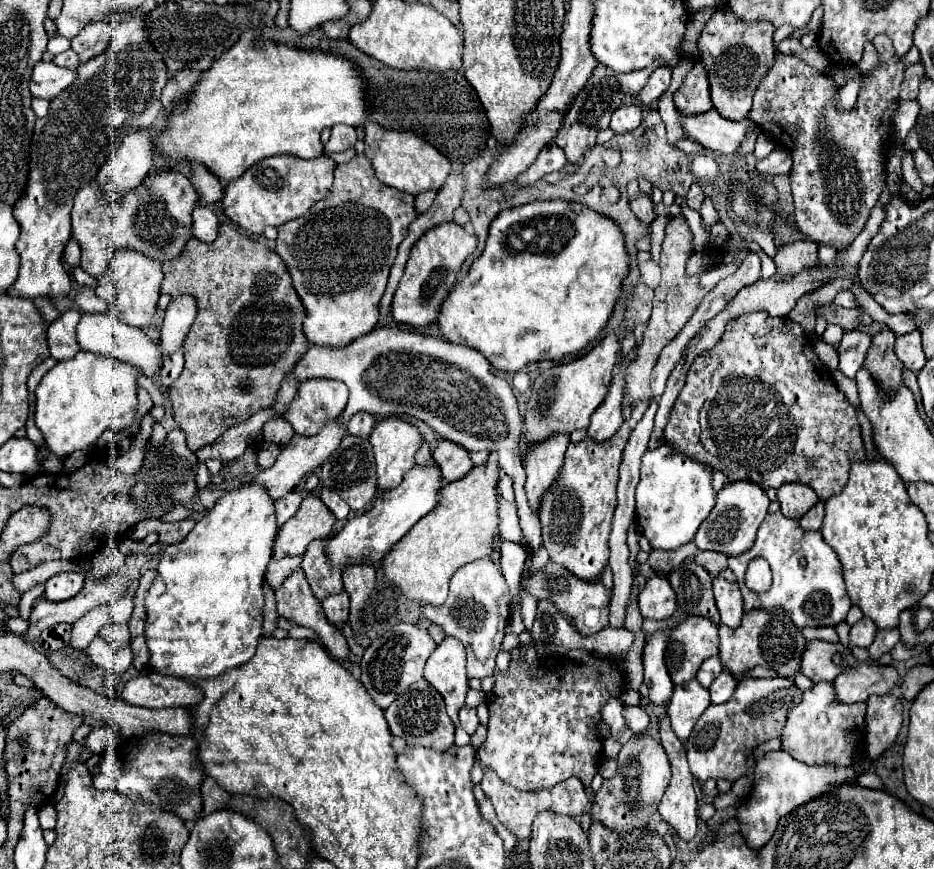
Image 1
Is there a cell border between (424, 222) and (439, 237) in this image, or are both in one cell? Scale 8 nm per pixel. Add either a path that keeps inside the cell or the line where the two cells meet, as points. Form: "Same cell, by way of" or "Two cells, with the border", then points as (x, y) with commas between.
Two cells, with the border (392, 301), (414, 244), (420, 238), (423, 238), (424, 234), (429, 233), (432, 228), (453, 221)

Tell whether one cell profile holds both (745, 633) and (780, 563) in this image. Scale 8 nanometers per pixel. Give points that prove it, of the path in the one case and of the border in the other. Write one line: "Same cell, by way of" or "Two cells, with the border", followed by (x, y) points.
Two cells, with the border (745, 612), (753, 612), (754, 610), (761, 610), (767, 612), (782, 609), (783, 613), (798, 628), (801, 629)

